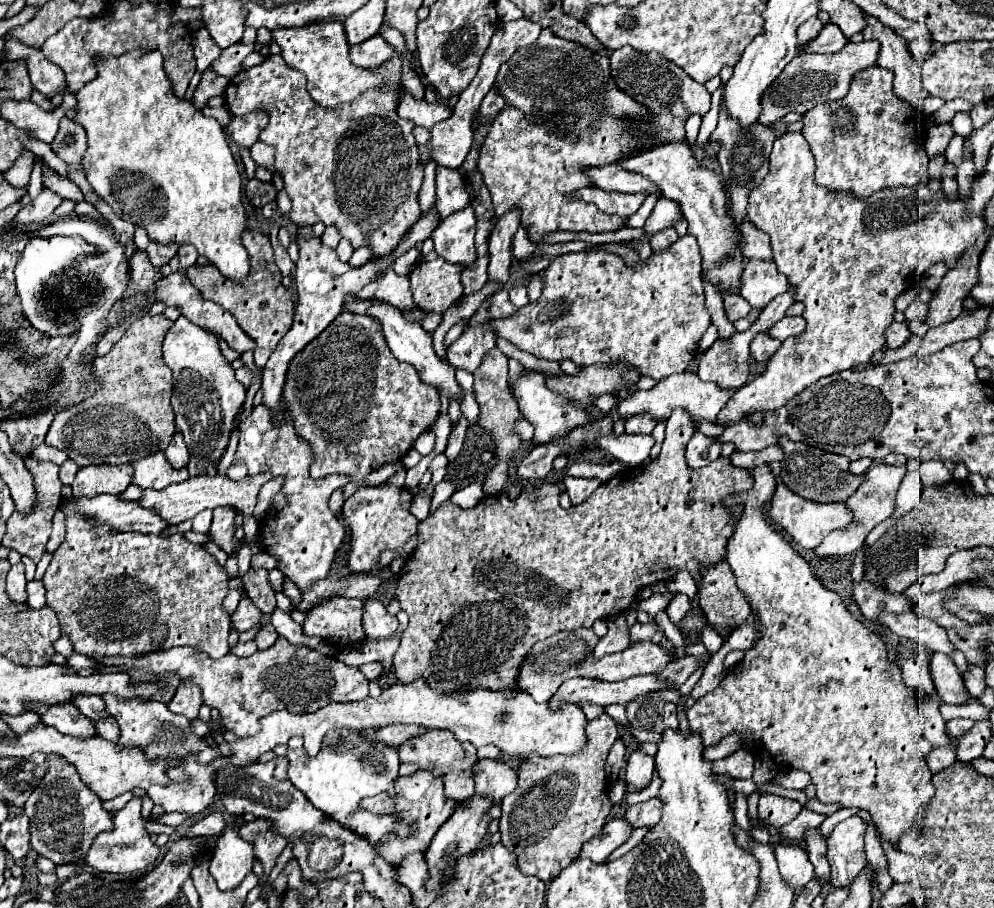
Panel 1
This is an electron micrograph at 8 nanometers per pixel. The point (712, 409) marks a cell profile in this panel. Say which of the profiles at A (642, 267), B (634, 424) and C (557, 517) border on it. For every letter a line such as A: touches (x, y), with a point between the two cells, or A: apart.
A: touches (671, 375)
B: touches (645, 415)
C: touches (684, 410)

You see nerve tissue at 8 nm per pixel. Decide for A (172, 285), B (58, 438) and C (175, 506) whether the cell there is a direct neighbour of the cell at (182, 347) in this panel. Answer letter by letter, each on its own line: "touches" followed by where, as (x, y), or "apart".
A: touches (200, 326)
B: touches (172, 377)
C: touches (203, 473)

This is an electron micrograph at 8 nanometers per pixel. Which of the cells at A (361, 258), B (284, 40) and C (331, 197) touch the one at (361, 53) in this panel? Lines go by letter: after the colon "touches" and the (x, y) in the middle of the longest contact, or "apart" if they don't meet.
A: apart
B: touches (355, 64)
C: touches (385, 62)

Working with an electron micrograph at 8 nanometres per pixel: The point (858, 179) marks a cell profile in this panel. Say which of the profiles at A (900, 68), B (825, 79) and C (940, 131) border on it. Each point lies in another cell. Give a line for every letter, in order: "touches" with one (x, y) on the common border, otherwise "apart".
A: touches (894, 89)
B: touches (844, 95)
C: touches (925, 149)

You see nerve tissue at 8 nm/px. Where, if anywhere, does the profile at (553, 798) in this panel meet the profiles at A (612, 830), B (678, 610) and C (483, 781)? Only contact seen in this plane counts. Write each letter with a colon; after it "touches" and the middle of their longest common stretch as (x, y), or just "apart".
A: touches (589, 839)
B: apart
C: touches (513, 790)

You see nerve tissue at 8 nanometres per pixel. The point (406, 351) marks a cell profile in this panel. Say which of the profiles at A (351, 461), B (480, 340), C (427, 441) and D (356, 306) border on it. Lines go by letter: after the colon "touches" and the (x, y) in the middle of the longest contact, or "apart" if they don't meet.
A: touches (398, 359)
B: touches (451, 364)
C: apart
D: touches (369, 306)

